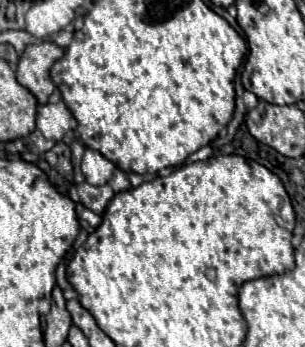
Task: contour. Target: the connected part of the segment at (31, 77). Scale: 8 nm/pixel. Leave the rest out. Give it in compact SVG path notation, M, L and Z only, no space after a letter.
M39 42L39 44L29 44L19 58L17 66L17 80L25 88L29 88L39 104L49 104L49 102L59 102L61 92L53 84L49 70L55 60L59 60L65 54L65 50L53 42Z

